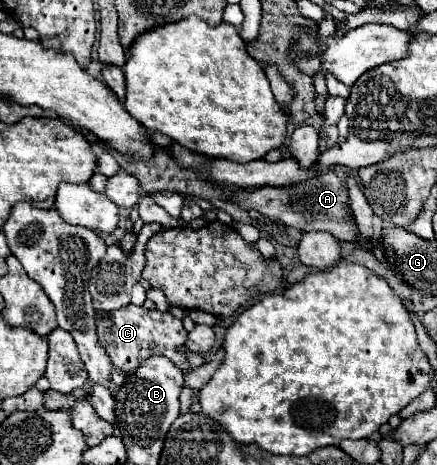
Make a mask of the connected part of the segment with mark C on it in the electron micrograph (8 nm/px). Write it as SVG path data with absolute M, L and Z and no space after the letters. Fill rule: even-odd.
M128 304L124 308L114 310L110 314L110 320L108 320L108 314L104 312L104 316L96 322L96 334L98 334L98 342L104 346L108 358L112 360L114 368L124 372L126 376L136 374L136 368L142 366L142 362L146 358L152 358L152 356L166 356L182 372L190 372L192 370L192 366L188 364L186 354L182 352L188 332L184 330L182 320L172 316L170 312L146 310L142 306Z

